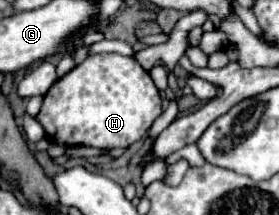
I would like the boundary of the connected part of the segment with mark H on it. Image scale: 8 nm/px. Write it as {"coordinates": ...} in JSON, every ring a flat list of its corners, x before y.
{"coordinates":[[93,54,49,88,35,120,59,146,129,148,147,136,161,112,159,90,137,60,121,54]]}

